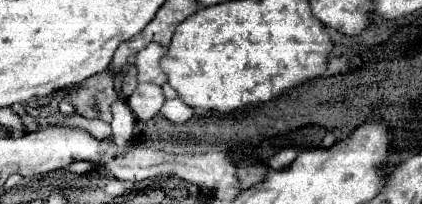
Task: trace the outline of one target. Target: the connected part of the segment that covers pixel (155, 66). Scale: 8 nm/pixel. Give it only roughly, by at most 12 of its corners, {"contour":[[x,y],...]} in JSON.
{"contour":[[151,43],[137,53],[139,81],[165,85],[167,75],[159,67],[165,49]]}

